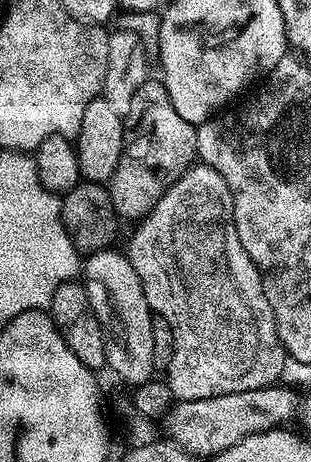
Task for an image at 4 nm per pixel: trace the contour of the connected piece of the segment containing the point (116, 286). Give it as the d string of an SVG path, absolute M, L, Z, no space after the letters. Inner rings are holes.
M109 248L91 253L82 266L82 280L89 296L89 305L101 322L102 333L105 334L105 358L109 371L114 371L129 386L142 384L155 375L154 343L152 330L155 317L148 306L148 298L144 298L144 286L140 286L140 278L136 270L132 270L132 262L125 251L116 252Z

